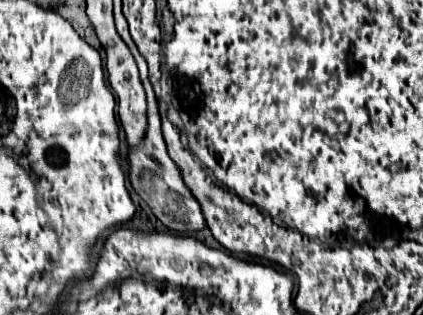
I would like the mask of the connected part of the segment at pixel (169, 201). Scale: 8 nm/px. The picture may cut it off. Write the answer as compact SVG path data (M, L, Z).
M149 104L149 136L145 136L145 146L141 150L129 150L129 180L135 192L151 206L153 214L173 232L187 234L207 228L201 206L195 202L191 190L183 182L181 170L169 158L167 146L161 134L159 104Z

